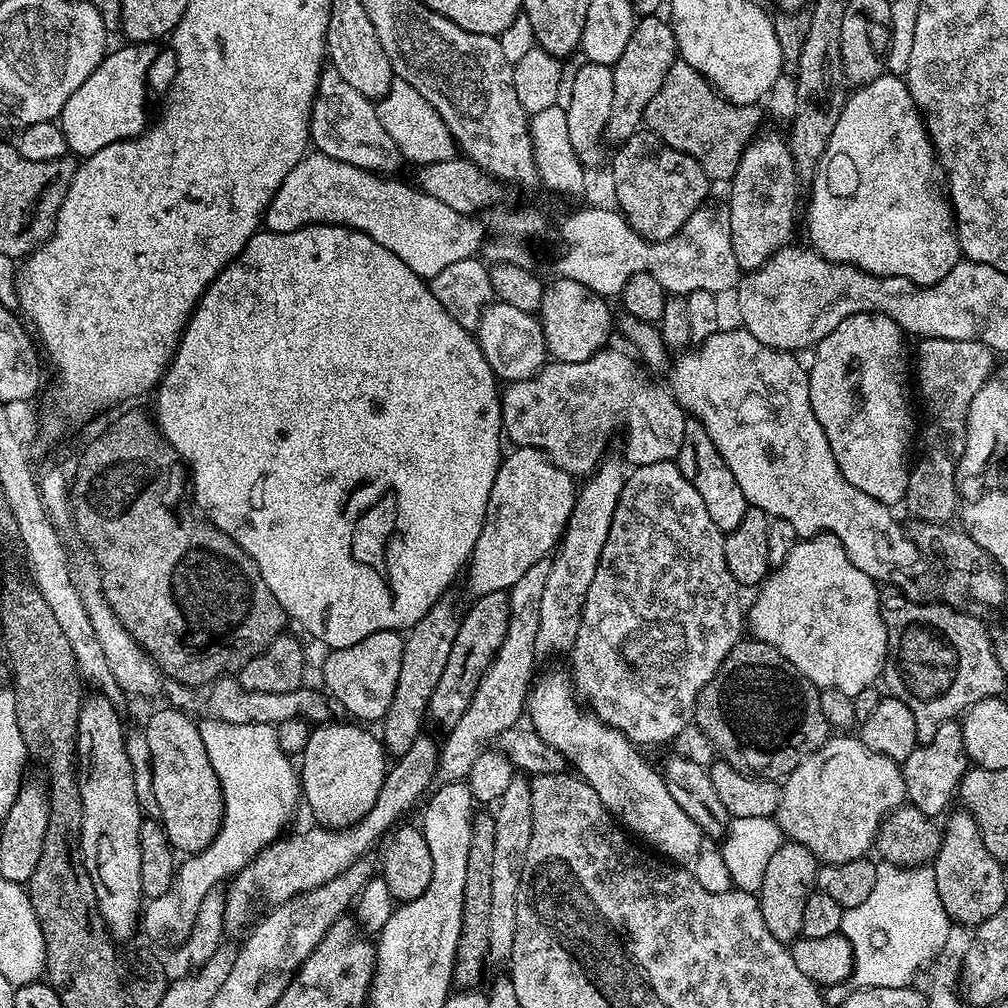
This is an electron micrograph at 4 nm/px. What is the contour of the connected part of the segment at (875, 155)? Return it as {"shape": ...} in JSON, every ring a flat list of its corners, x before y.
{"shape":[[882,74,869,84,859,85,856,92,847,97,844,109,838,114,838,126,834,126,834,134,830,134,830,142,826,142,826,150,820,156,816,173,810,185,812,193,808,196,808,240,815,251,821,256,832,260,835,264,853,264,864,272,875,276,905,276,911,284,927,286,936,284,962,258,960,246,956,238,956,221,949,197,946,195,946,177,941,169,940,161,936,158,936,148,928,136,924,120,916,109,914,98,910,94,907,83,899,75]]}

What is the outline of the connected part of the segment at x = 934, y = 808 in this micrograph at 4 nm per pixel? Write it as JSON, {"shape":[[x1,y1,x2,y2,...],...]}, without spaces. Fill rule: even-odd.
{"shape":[[948,720,939,724,934,738,930,738,930,742,920,744,912,751,910,758,902,762,907,803,922,810,922,814,927,816,943,817,949,811,948,803,957,795,960,779,969,767,970,761,964,753,964,743,960,741,959,723,956,720]]}

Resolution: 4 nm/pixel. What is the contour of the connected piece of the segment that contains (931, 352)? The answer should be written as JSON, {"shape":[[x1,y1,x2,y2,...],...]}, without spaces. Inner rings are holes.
{"shape":[[950,338,921,339,914,356,914,384,920,387,920,396,924,399,924,453,920,461,911,465,908,474,906,494,902,501,908,507,908,516,918,520,948,522,957,515,958,493,956,491,956,466,964,452,964,442,968,439,968,407,974,400,974,394,993,375,994,353,978,340,951,340]]}

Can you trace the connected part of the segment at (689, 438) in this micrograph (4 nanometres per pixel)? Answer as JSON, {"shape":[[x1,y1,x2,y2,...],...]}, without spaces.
{"shape":[[685,419,682,450,676,455,674,463,679,466,681,474,691,479,698,494,702,494,702,502,706,502,706,510,710,510,710,518,714,518,718,530,725,534,732,532,734,526,742,522,742,514,746,514,750,505,734,474,730,474,730,466,726,466,722,454,718,454,718,446,710,442,710,434,706,434,701,420]]}

